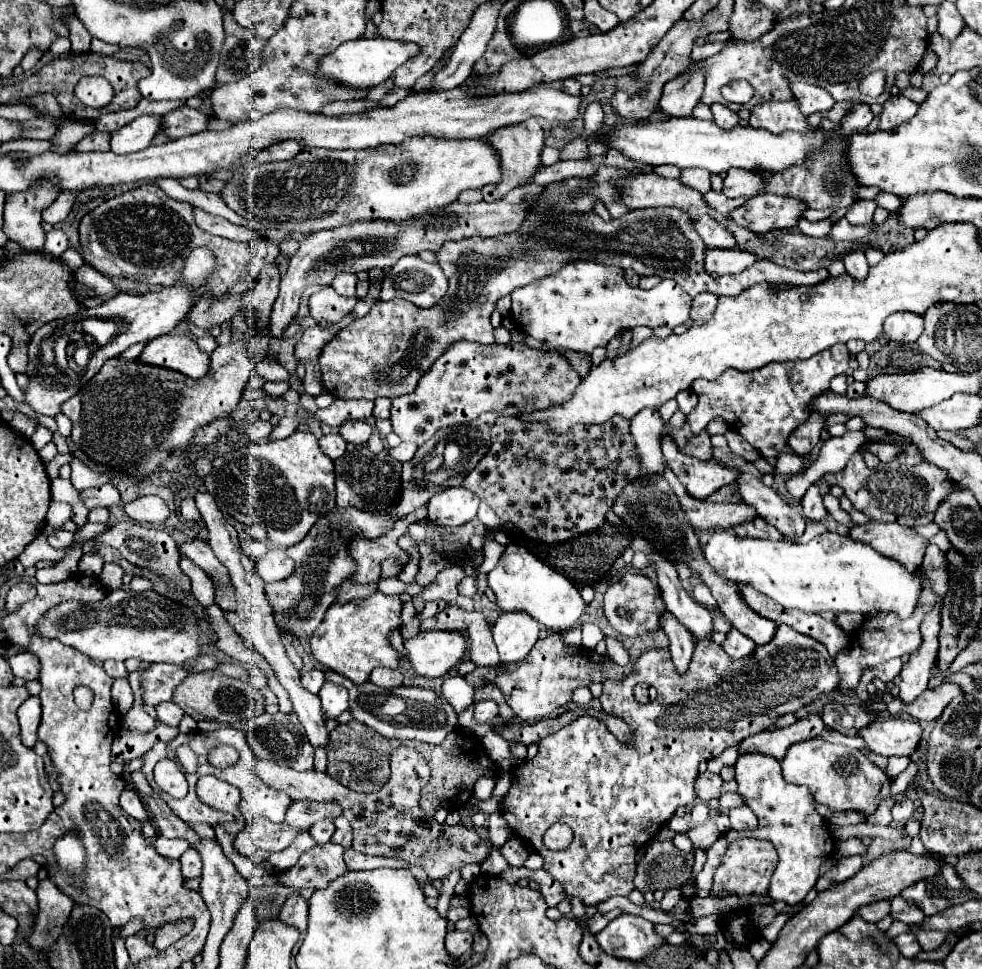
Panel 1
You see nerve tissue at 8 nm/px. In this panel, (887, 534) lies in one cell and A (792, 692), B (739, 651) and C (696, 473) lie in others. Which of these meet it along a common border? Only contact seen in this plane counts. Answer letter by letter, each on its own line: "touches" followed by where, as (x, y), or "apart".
A: apart
B: apart
C: apart

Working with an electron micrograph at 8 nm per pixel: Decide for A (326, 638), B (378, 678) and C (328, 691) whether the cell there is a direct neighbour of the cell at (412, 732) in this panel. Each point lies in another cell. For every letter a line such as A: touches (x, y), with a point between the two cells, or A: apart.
A: touches (346, 677)
B: touches (385, 687)
C: touches (344, 686)

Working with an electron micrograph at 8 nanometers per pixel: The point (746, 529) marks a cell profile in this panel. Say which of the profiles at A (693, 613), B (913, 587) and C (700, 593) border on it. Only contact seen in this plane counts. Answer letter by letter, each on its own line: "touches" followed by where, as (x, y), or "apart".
A: apart
B: touches (755, 537)
C: apart

